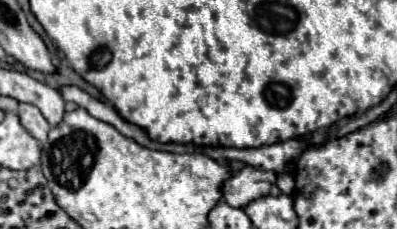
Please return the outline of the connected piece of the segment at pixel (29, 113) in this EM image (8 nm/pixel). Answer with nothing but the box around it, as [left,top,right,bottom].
[18,103,50,143]

